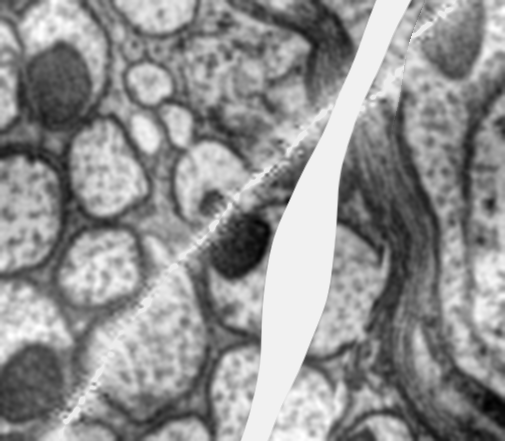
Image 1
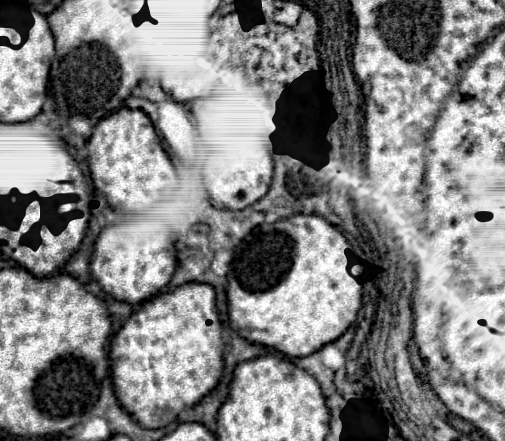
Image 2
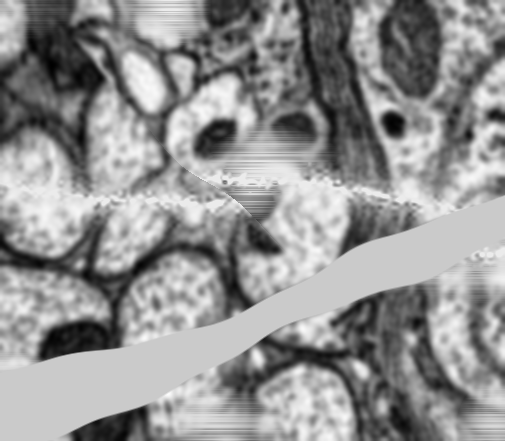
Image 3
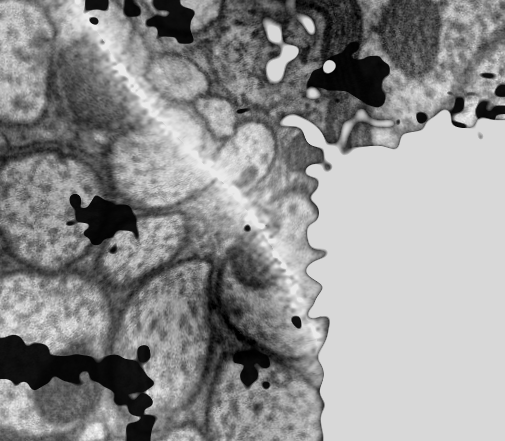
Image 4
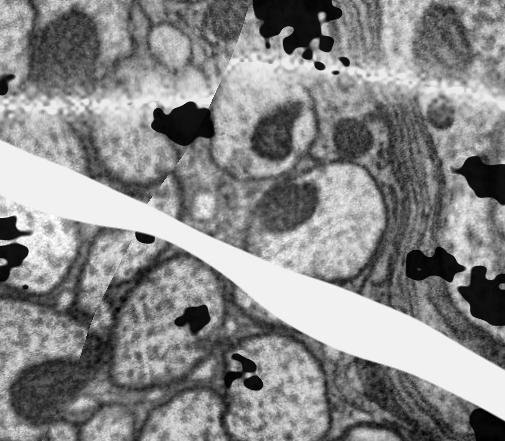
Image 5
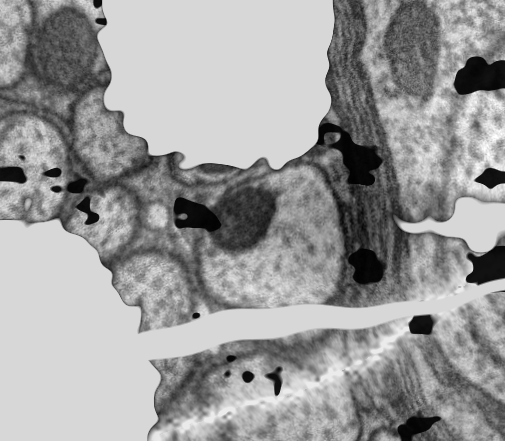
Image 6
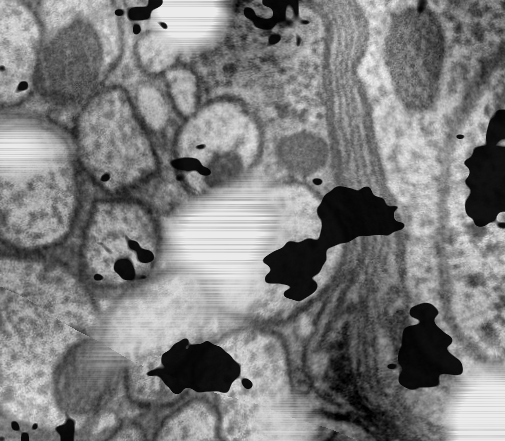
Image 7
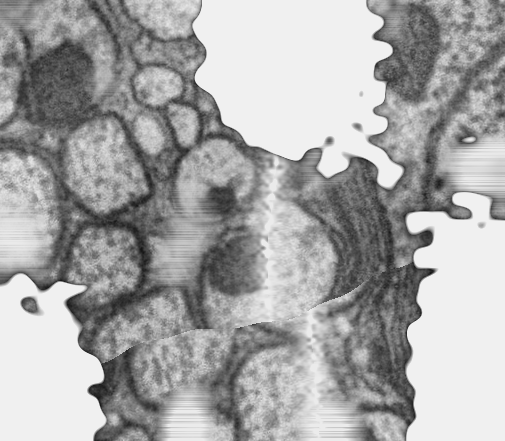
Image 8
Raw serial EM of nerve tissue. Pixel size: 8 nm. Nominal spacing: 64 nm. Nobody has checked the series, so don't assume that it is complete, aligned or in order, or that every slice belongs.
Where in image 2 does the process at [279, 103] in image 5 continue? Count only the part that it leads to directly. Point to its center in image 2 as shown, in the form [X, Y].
[238, 173]

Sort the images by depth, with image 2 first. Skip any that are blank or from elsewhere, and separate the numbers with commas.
2, 4, 1, 8, 7, 6, 3, 5

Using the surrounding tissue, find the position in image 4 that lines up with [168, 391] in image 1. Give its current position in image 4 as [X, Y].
[171, 397]

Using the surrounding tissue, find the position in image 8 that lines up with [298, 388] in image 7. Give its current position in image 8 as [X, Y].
[345, 377]

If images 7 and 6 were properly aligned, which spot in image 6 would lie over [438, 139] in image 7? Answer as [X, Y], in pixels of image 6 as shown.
[434, 114]

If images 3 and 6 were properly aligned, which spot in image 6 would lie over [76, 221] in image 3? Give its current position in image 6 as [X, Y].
[45, 199]

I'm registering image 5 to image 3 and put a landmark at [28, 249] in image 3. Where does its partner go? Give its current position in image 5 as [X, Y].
[14, 284]

